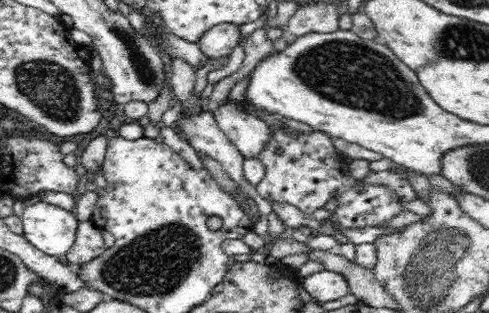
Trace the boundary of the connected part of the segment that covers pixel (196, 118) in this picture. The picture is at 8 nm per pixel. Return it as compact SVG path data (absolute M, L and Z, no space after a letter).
M206 112L199 115L195 114L194 116L189 116L188 118L183 118L182 115L178 122L183 131L186 133L186 139L188 139L188 142L193 146L193 149L196 149L196 151L202 151L206 155L210 155L213 159L219 162L223 166L223 169L228 173L228 176L240 185L242 191L248 193L250 197L257 201L257 208L259 208L260 216L253 224L253 230L262 238L268 239L266 215L273 211L274 205L271 204L270 201L261 198L261 196L257 194L257 188L255 188L253 184L249 184L249 182L245 180L245 176L243 176L243 164L246 157L237 149L237 147L235 147L235 144L220 130L220 127L215 121L214 114Z

